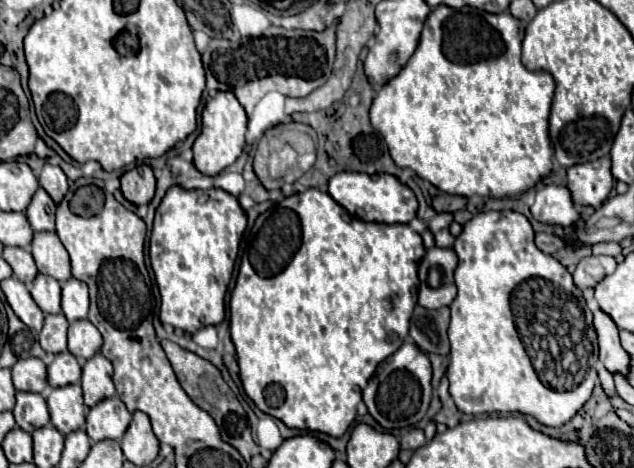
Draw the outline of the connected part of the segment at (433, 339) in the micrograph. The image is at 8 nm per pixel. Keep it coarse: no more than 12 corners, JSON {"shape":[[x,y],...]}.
{"shape":[[415,306],[409,336],[449,356],[449,308]]}

